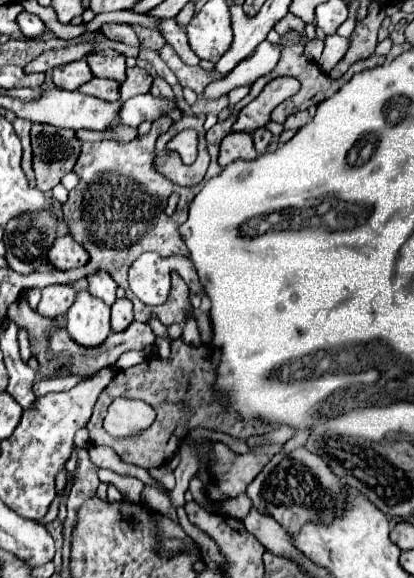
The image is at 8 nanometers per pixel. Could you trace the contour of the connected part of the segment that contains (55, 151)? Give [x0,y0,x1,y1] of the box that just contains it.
[32,125,82,203]

